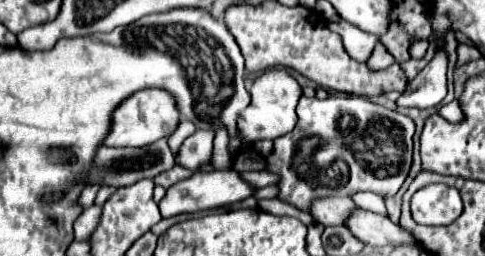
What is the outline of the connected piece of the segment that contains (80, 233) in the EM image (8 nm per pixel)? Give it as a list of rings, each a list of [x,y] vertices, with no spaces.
[[[92,206],[92,208],[86,208],[76,218],[76,222],[74,222],[74,238],[76,240],[84,240],[94,232],[94,228],[98,224],[96,220],[100,218],[100,210],[102,210],[102,206]]]

